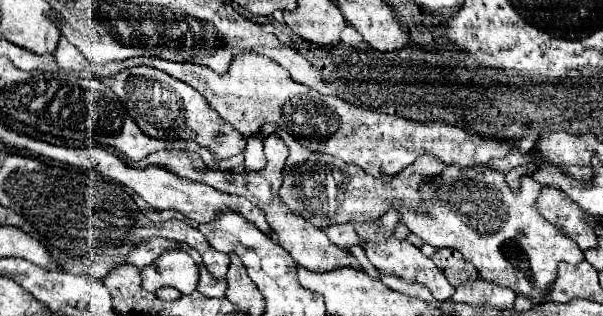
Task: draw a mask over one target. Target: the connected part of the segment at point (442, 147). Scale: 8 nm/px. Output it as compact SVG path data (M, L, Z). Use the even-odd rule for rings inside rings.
M62 35L54 55L62 69L92 71L94 75L100 75L100 77L116 73L116 67L128 69L136 65L150 65L150 67L162 69L170 73L172 77L178 77L186 81L188 85L192 85L194 89L198 89L208 99L210 107L224 121L232 123L236 131L244 133L244 139L248 139L250 133L258 133L262 125L274 123L286 129L302 147L310 151L322 151L322 153L334 155L348 165L358 165L372 177L378 177L382 167L386 169L386 173L398 175L402 169L412 165L422 155L434 155L442 163L460 165L462 169L488 171L492 169L494 159L502 159L504 155L510 153L510 147L504 141L494 141L494 139L488 141L488 139L470 135L464 129L458 129L454 125L414 123L402 117L352 107L338 97L320 95L312 91L310 87L292 81L286 69L282 69L278 63L258 53L236 55L226 73L216 73L204 65L178 63L178 61L168 61L160 57L132 57L132 59L120 61L114 67L112 65L98 67L90 63L80 53L80 49L68 43L68 39Z

